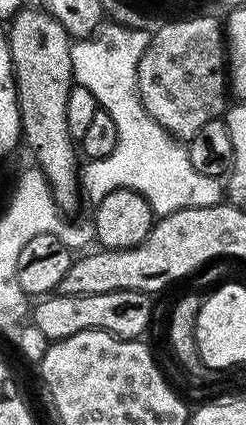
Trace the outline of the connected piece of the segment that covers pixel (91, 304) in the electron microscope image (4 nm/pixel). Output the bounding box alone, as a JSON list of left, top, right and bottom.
[32,291,154,343]

